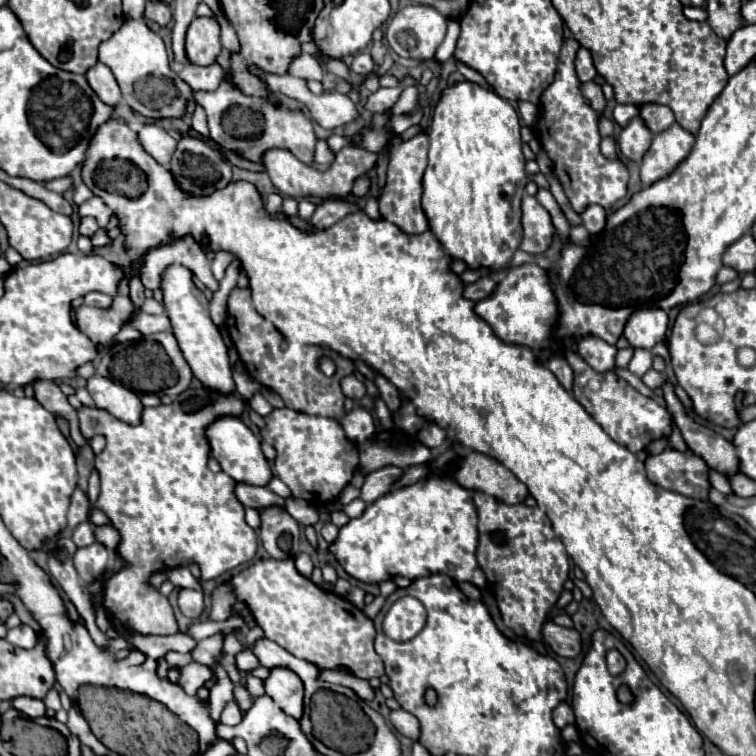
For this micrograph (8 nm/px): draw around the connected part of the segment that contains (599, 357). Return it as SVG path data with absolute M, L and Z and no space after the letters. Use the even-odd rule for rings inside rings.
M595 336L581 338L577 342L577 352L597 372L607 372L607 370L613 370L613 366L615 366L617 348Z

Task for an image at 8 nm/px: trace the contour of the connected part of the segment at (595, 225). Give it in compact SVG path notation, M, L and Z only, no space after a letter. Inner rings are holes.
M593 204L581 214L581 220L583 220L583 226L589 230L589 234L599 234L607 222L607 212L601 206Z

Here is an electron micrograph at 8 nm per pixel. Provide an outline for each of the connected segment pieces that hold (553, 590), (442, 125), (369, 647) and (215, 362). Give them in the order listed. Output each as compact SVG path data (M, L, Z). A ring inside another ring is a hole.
M473 492L479 512L477 562L495 592L503 622L517 636L539 640L541 626L555 608L569 576L569 556L555 536L545 512L537 506L503 504L483 492Z
M467 80L445 88L433 110L429 128L429 164L423 176L421 206L429 220L429 228L443 244L447 254L465 260L469 268L505 268L523 238L521 196L525 192L527 172L519 128L519 114L505 98Z
M273 558L257 560L241 574L229 580L239 600L247 602L257 624L265 636L287 652L307 662L313 662L321 670L325 668L347 668L359 678L383 676L383 662L373 650L375 628L373 622L345 598L317 588L309 578L295 570L291 558L279 562Z
M179 264L169 266L163 272L161 290L163 290L165 310L171 318L173 334L175 334L175 338L181 346L181 352L183 352L187 364L191 366L195 378L205 388L211 388L211 390L221 392L221 394L233 394L235 392L235 382L233 382L233 372L231 372L227 346L225 346L221 334L219 334L217 326L209 318L209 302L207 302L205 294L193 284L191 270L187 270L185 266L179 266Z

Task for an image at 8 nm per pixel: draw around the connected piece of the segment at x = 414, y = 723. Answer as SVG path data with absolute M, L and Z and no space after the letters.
M403 708L393 710L389 720L399 734L403 734L407 738L413 738L413 740L419 738L419 720L413 714L409 714L407 710L403 710Z

